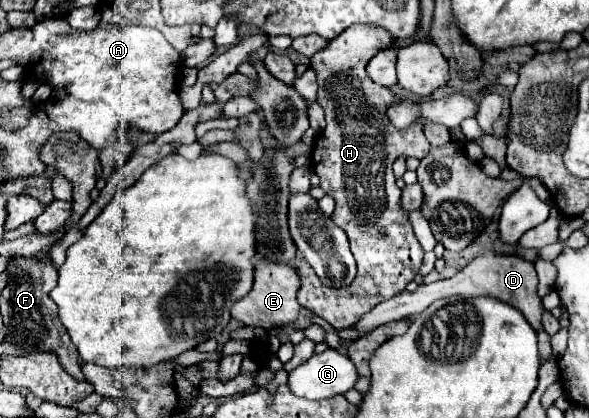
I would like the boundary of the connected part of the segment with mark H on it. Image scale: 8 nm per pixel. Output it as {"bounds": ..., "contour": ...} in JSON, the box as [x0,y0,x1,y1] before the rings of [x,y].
{"bounds":[295,25,431,329],"contour":[[[351,25],[351,29],[343,31],[335,39],[331,39],[325,45],[325,49],[317,51],[309,59],[311,69],[315,69],[315,73],[317,73],[317,85],[319,85],[317,103],[325,109],[325,119],[327,119],[327,127],[323,129],[323,135],[319,137],[319,141],[313,147],[311,163],[313,163],[313,171],[319,175],[321,189],[335,199],[335,211],[331,215],[331,221],[337,227],[341,227],[349,239],[351,253],[355,255],[355,261],[357,261],[357,277],[347,287],[349,295],[327,295],[327,285],[319,283],[317,275],[311,271],[311,267],[307,267],[307,261],[297,259],[295,271],[301,277],[301,289],[297,293],[297,301],[301,307],[327,319],[335,329],[355,325],[377,303],[391,299],[397,293],[405,291],[407,283],[411,283],[413,277],[419,273],[419,267],[423,261],[423,247],[413,233],[407,211],[403,211],[403,207],[401,207],[401,189],[395,185],[395,175],[393,175],[391,165],[399,155],[423,159],[427,155],[427,151],[431,149],[431,145],[423,135],[421,123],[413,123],[409,129],[403,129],[403,131],[397,131],[389,123],[385,111],[395,99],[399,99],[399,95],[393,95],[387,87],[375,85],[365,71],[367,59],[371,59],[379,49],[387,47],[387,43],[391,43],[391,41],[393,41],[393,37],[379,27]]]}

